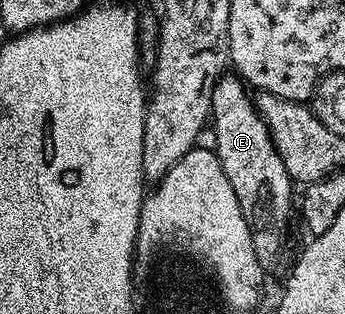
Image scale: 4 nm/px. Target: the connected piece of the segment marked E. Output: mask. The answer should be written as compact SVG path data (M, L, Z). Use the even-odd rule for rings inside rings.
M226 74L217 81L213 91L211 132L212 128L212 143L223 166L223 174L227 174L227 182L231 182L235 198L239 198L243 218L247 218L255 254L262 268L272 270L285 252L289 223L295 220L295 184L283 166L283 158L279 158L269 127L257 113L250 89L236 74Z

